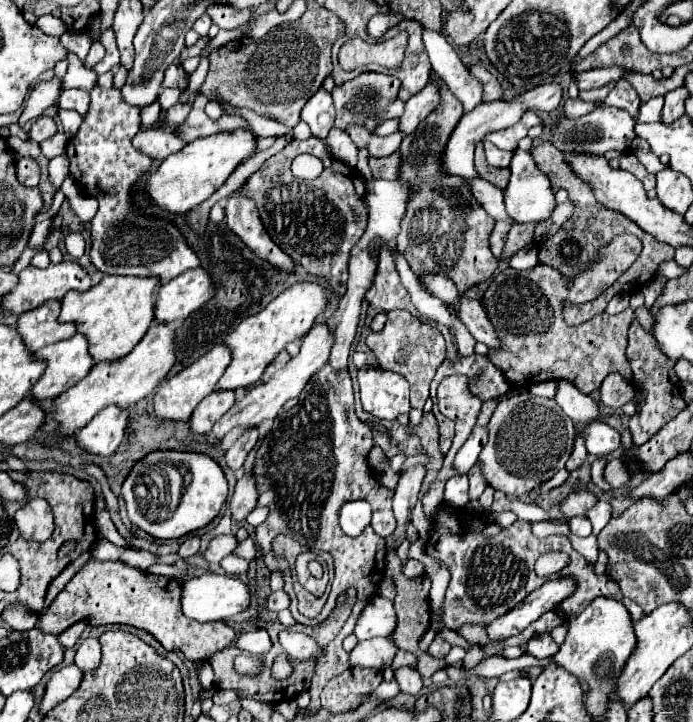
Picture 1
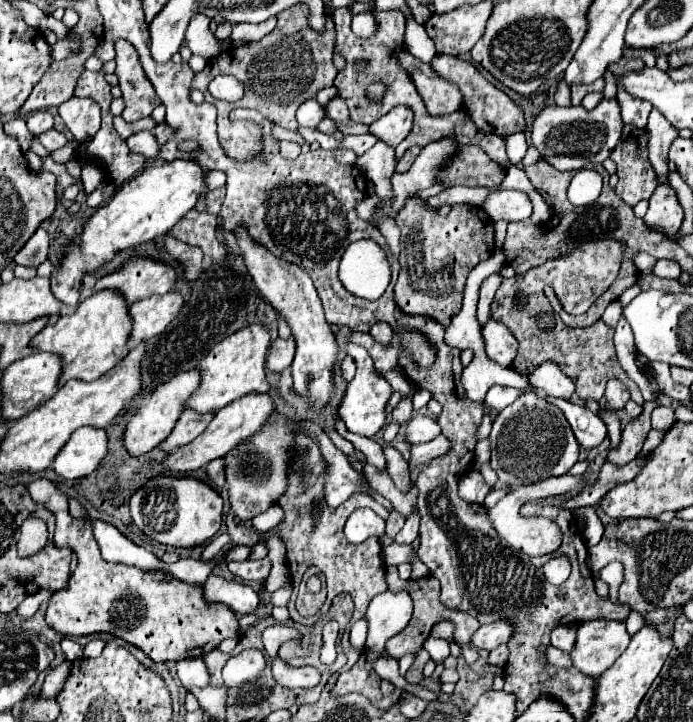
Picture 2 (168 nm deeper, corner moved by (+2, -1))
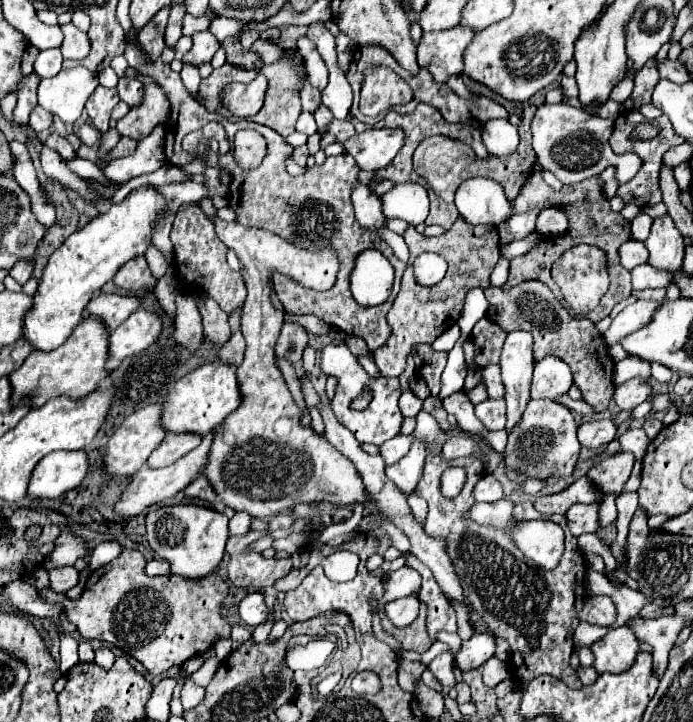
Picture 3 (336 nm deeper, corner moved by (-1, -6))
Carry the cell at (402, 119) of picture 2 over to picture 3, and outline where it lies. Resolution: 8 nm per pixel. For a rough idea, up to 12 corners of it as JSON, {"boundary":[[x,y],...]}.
{"boundary":[[369,129],[345,153],[359,169],[385,167],[403,147],[403,131]]}

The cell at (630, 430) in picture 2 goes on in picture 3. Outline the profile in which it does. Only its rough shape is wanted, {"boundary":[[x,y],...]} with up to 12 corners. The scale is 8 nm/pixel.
{"boundary":[[617,453],[593,465],[587,479],[607,495],[621,495],[633,453]]}

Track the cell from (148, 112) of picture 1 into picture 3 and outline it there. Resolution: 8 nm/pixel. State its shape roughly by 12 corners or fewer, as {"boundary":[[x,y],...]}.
{"boundary":[[145,85],[145,101],[117,121],[135,141],[169,119],[161,87]]}

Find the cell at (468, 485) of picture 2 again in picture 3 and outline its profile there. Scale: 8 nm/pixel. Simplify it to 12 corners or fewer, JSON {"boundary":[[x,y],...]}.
{"boundary":[[485,475],[475,485],[475,501],[495,503],[503,497],[501,483]]}

